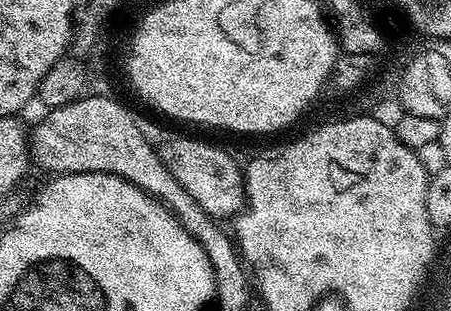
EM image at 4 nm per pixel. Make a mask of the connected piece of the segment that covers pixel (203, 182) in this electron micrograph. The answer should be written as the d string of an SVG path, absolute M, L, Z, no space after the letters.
M174 137L163 145L159 144L157 150L164 167L172 171L176 183L180 183L180 187L184 187L184 191L188 191L196 203L200 203L207 215L215 219L234 219L242 212L246 203L244 169L234 162L232 154L198 137Z

